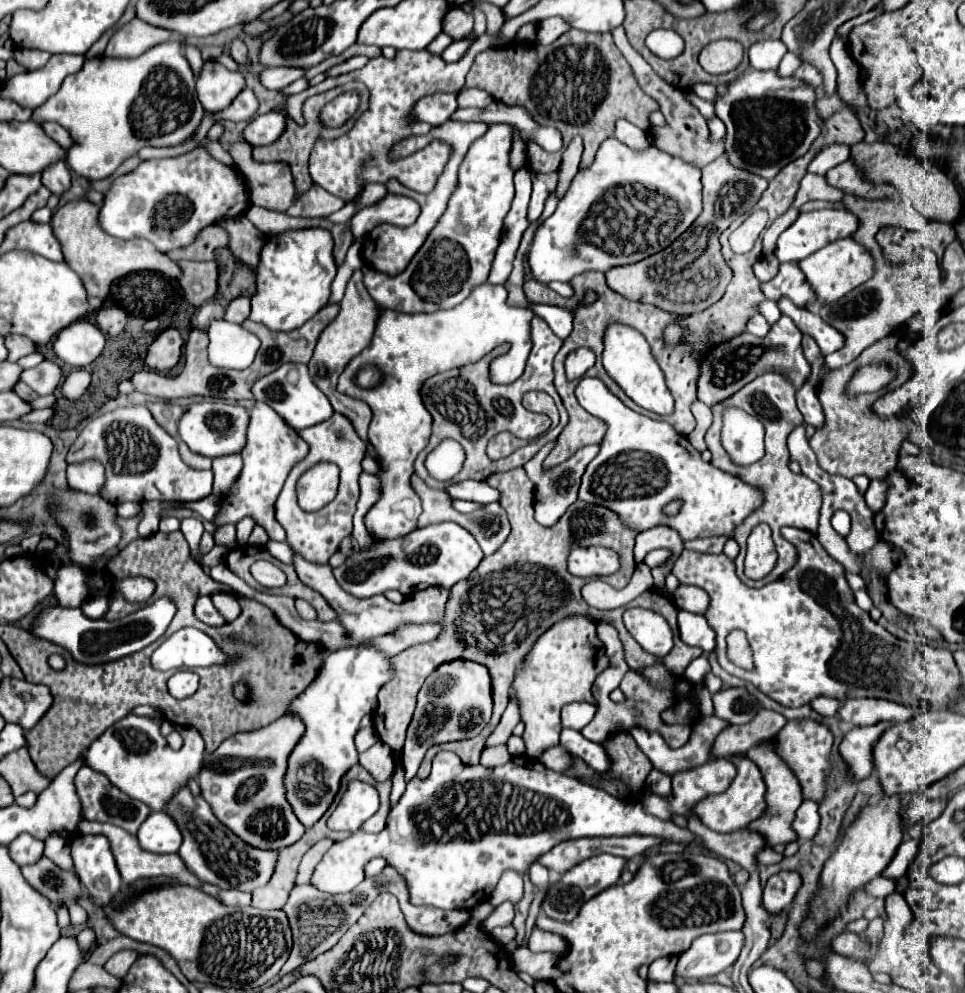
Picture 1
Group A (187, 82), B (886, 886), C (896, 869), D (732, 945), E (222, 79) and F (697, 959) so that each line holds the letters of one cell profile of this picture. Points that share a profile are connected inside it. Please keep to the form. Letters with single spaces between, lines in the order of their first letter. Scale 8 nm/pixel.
A
B
C
D F
E

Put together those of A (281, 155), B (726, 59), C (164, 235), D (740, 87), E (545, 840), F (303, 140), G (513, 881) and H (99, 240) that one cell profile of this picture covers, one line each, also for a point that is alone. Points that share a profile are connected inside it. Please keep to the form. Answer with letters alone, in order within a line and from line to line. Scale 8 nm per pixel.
A F
B
C
D
E
G
H

